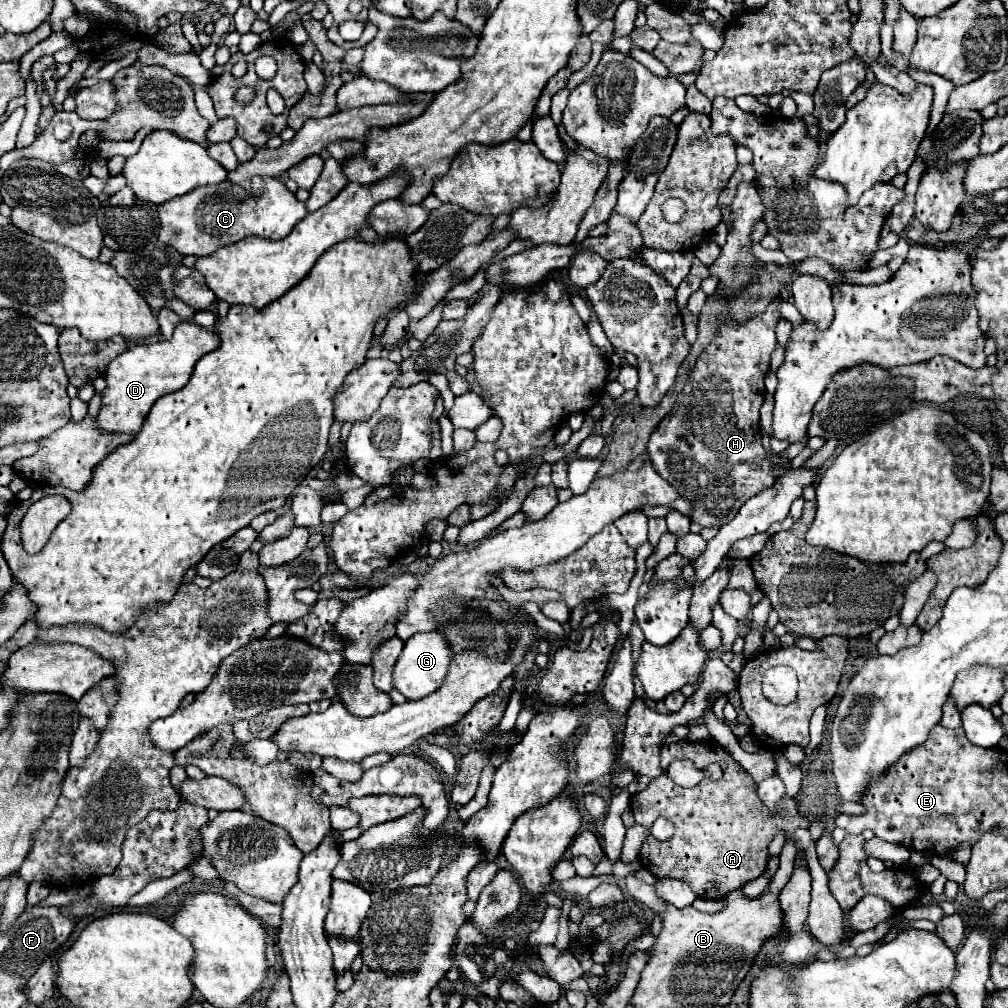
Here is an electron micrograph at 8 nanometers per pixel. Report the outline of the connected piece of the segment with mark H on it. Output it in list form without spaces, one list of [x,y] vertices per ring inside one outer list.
[[[779,299],[769,305],[769,319],[753,317],[735,327],[729,323],[719,327],[719,335],[699,355],[671,413],[651,433],[647,451],[655,469],[693,503],[691,521],[701,527],[725,525],[747,499],[777,479],[773,475],[777,465],[769,461],[759,433],[759,409],[765,397],[763,377],[777,345],[777,305]]]

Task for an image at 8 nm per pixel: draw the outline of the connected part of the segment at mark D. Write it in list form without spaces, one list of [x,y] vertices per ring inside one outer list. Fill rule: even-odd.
[[[183,323],[175,327],[169,341],[157,341],[151,345],[133,345],[105,371],[107,387],[101,391],[101,409],[97,417],[97,427],[103,433],[137,433],[151,409],[151,405],[173,391],[179,391],[191,377],[195,363],[219,345],[219,337],[195,323]]]

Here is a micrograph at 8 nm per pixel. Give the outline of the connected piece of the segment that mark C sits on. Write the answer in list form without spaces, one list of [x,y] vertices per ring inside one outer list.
[[[253,177],[251,193],[229,181],[205,185],[191,193],[171,199],[157,207],[159,213],[159,241],[173,247],[181,255],[205,257],[213,255],[219,247],[237,243],[245,237],[257,235],[265,239],[283,239],[307,215],[305,203],[297,201],[287,187],[275,177]]]

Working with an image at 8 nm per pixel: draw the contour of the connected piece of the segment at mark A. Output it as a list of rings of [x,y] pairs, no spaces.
[[[707,739],[707,741],[697,741],[697,743],[691,743],[691,741],[671,741],[671,743],[663,743],[663,747],[661,747],[661,769],[667,769],[669,767],[669,763],[671,761],[675,761],[675,759],[691,759],[699,769],[705,769],[707,765],[711,765],[711,763],[719,763],[721,765],[721,769],[723,769],[723,777],[721,779],[717,779],[717,781],[713,781],[713,779],[709,779],[709,777],[705,777],[697,787],[693,787],[693,789],[679,789],[669,777],[665,777],[665,775],[661,775],[661,777],[655,777],[655,779],[651,779],[651,783],[649,783],[649,787],[645,789],[645,791],[639,791],[639,793],[635,793],[633,797],[631,797],[631,811],[633,811],[633,815],[635,815],[635,821],[639,823],[639,825],[643,825],[647,831],[649,831],[649,827],[653,825],[653,821],[657,819],[657,817],[667,817],[673,825],[675,825],[675,835],[671,837],[671,839],[667,839],[667,841],[659,841],[659,839],[655,839],[651,833],[649,835],[645,835],[645,841],[643,841],[643,847],[641,847],[641,853],[639,853],[639,861],[643,863],[643,867],[645,869],[649,869],[657,879],[679,879],[679,881],[685,881],[685,883],[689,883],[689,887],[697,893],[697,897],[701,897],[701,899],[723,899],[727,893],[731,893],[731,891],[735,891],[735,889],[739,889],[739,887],[743,887],[747,881],[751,881],[751,879],[755,879],[755,877],[759,877],[763,871],[765,871],[765,867],[767,867],[767,861],[769,861],[769,851],[767,851],[767,847],[769,847],[769,843],[771,843],[771,839],[775,837],[775,833],[777,831],[787,831],[787,833],[791,833],[795,827],[793,827],[793,821],[797,819],[797,817],[801,817],[799,813],[797,813],[797,807],[795,807],[795,801],[793,799],[783,799],[781,801],[781,805],[785,807],[783,809],[783,815],[781,813],[773,813],[771,809],[767,809],[765,807],[765,803],[759,799],[759,795],[757,795],[757,783],[753,781],[753,777],[715,741],[715,739]]]

